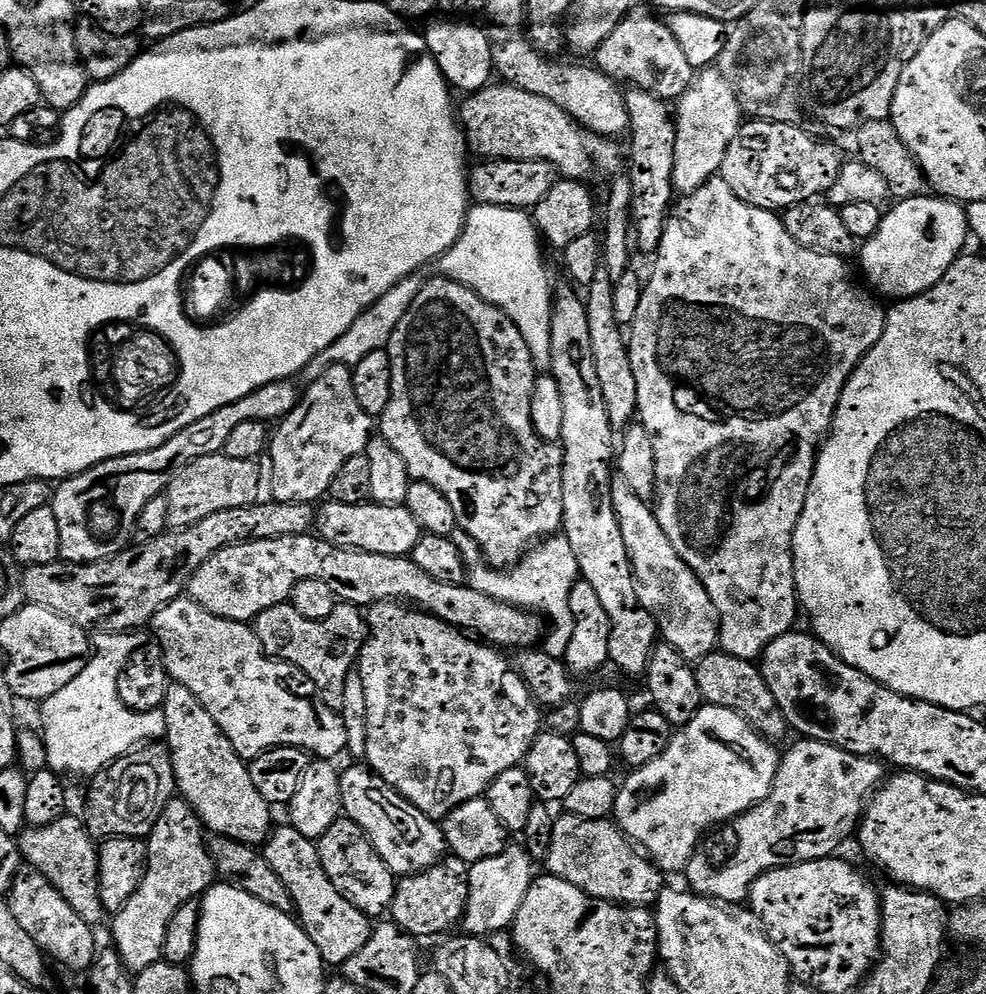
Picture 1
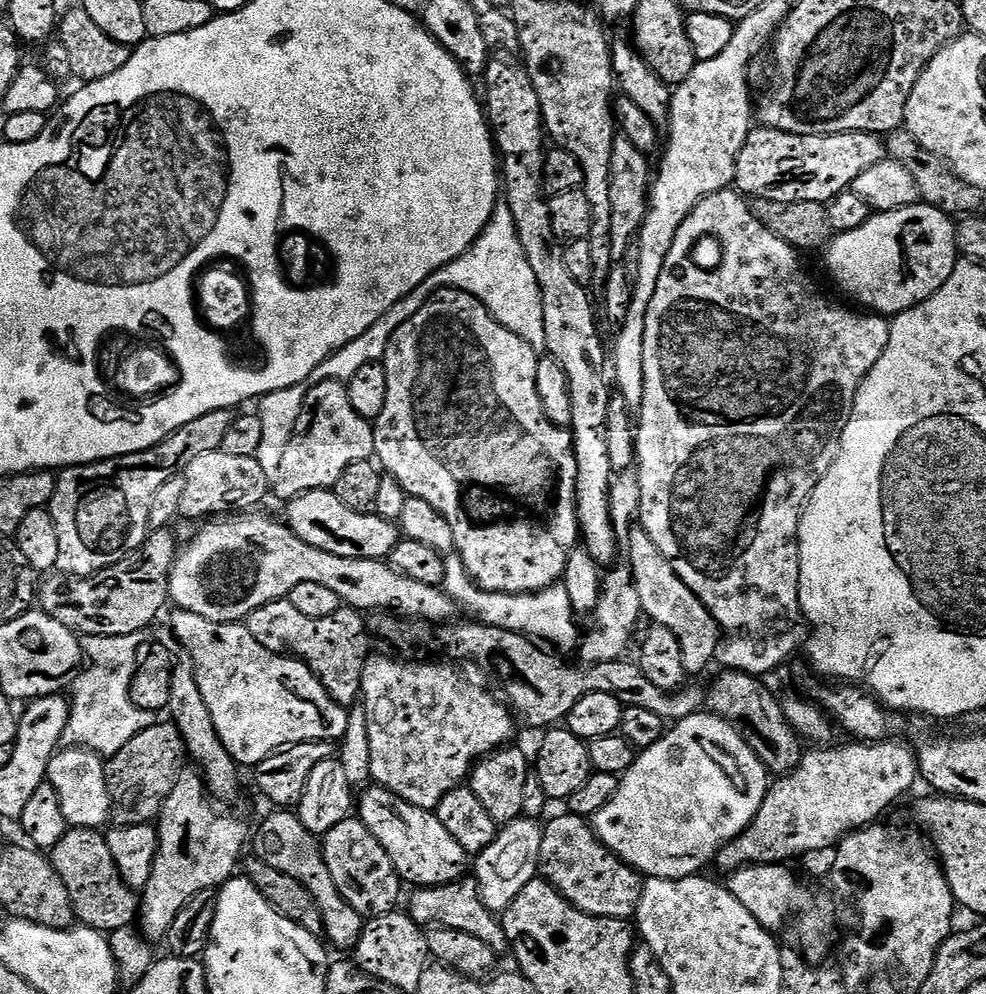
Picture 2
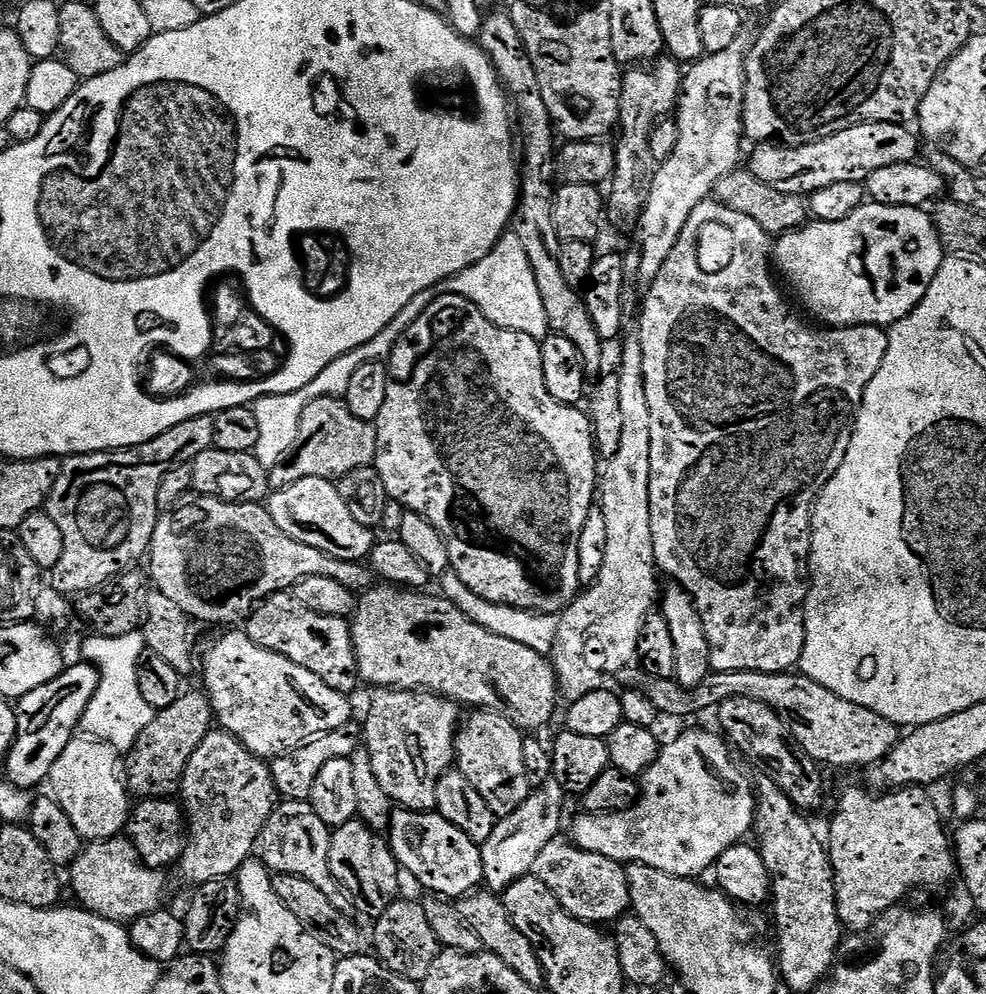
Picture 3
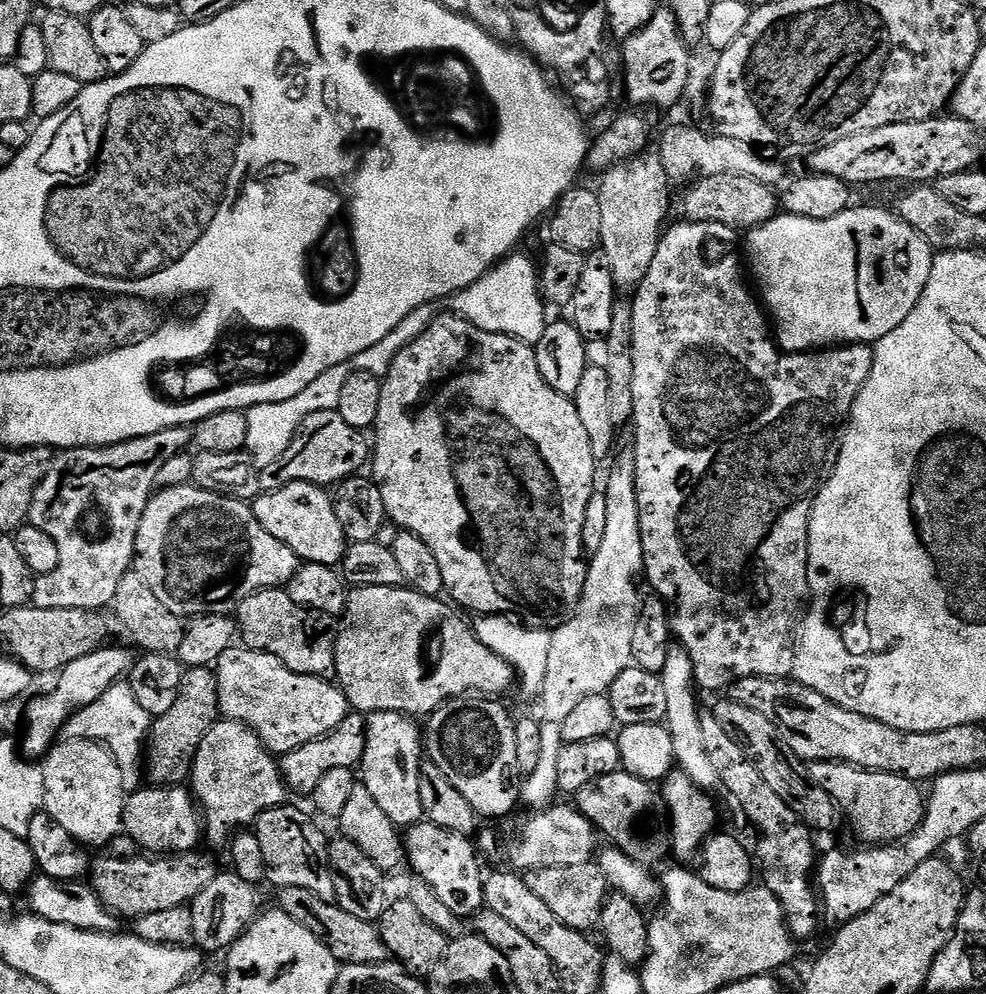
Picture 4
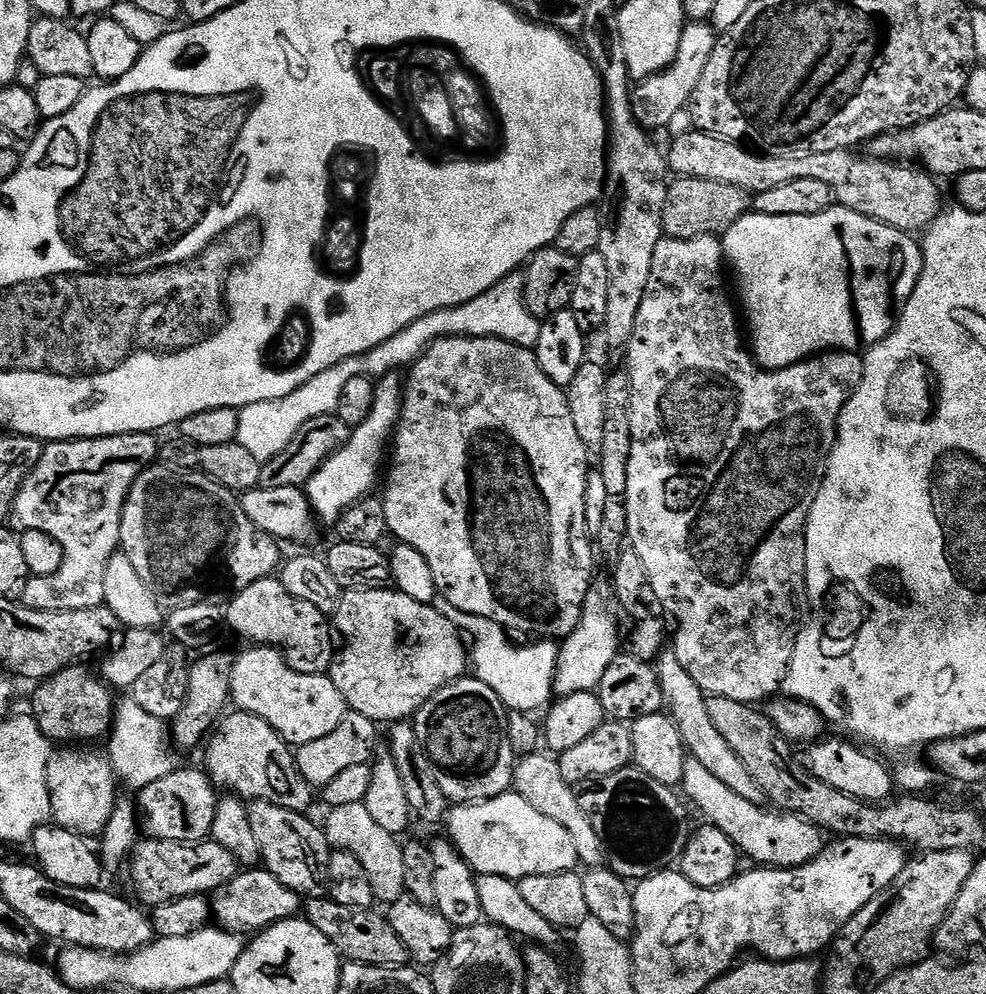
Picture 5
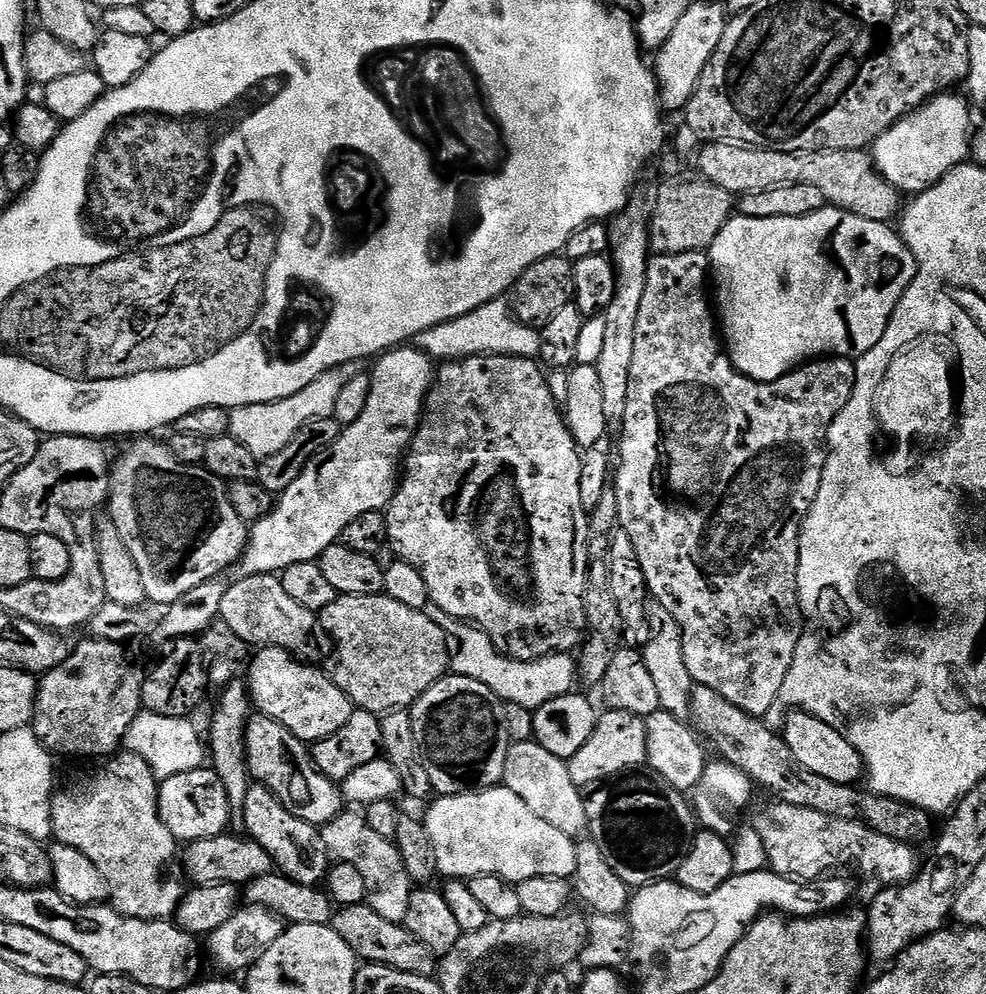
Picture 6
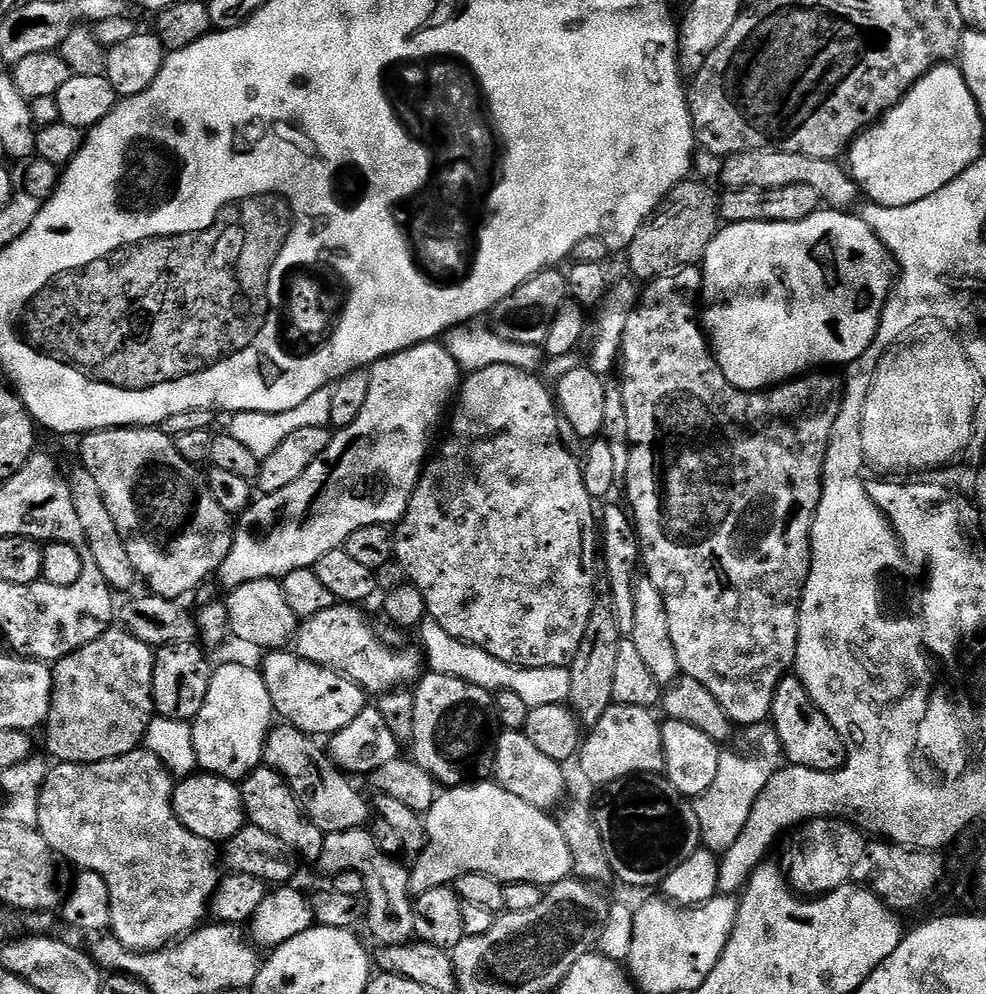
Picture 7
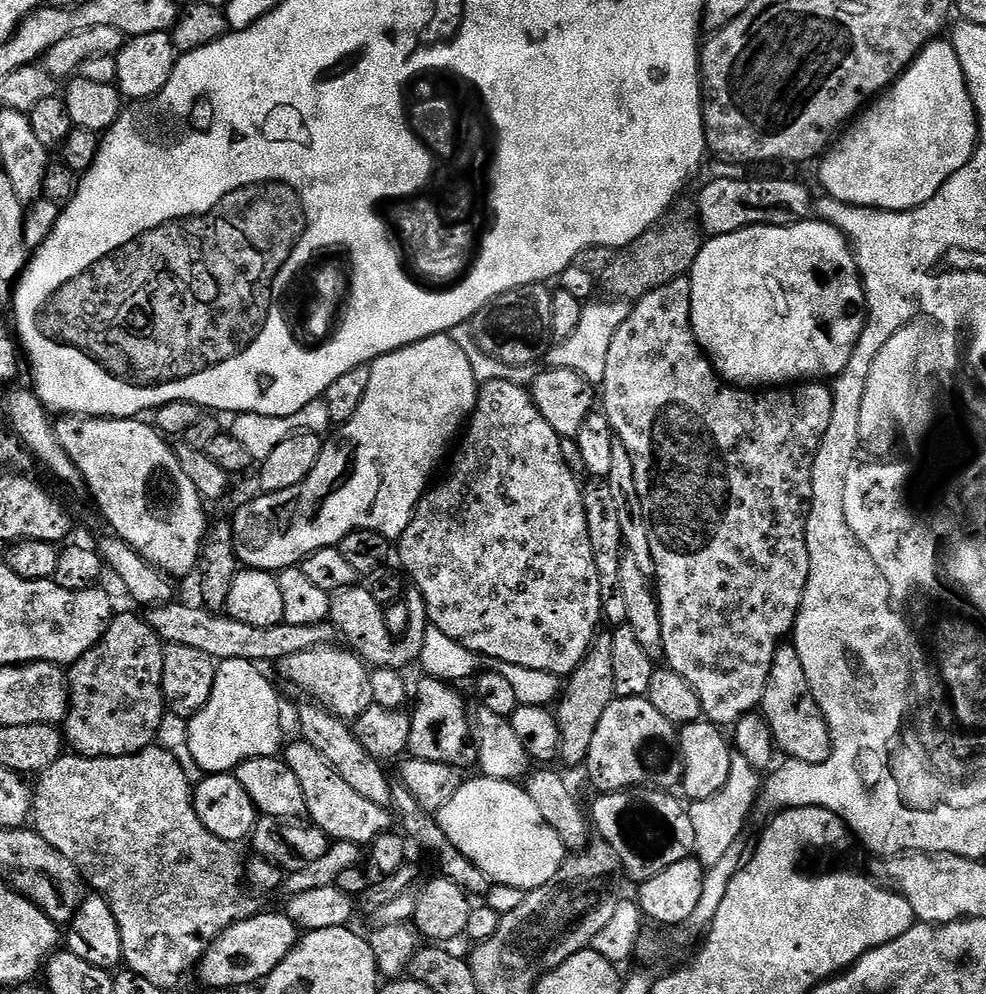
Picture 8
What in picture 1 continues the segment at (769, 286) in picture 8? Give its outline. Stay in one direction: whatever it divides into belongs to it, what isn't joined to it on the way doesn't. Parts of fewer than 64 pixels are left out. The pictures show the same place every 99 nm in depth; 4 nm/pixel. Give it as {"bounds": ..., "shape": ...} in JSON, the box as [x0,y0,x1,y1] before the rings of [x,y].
{"bounds":[858,194,970,302],"shape":[[[925,194],[893,205],[892,209],[884,212],[880,229],[871,238],[863,241],[858,252],[858,261],[864,267],[865,278],[873,284],[871,287],[881,297],[893,296],[891,299],[899,302],[930,290],[939,280],[944,279],[950,266],[965,251],[964,243],[970,240],[970,231],[965,205],[955,200],[941,198],[936,194]]]}

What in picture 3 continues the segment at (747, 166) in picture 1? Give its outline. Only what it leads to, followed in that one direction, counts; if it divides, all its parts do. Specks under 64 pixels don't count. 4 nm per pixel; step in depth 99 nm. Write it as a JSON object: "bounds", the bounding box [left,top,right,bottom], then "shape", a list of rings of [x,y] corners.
{"bounds":[747,123,920,198],"shape":[[[903,123],[859,124],[850,126],[846,130],[838,130],[838,134],[830,138],[822,138],[818,142],[803,144],[797,148],[777,146],[769,142],[753,147],[752,161],[749,162],[747,171],[758,183],[765,184],[770,190],[787,196],[807,198],[818,190],[826,190],[826,186],[834,186],[840,182],[859,184],[867,181],[868,176],[874,174],[874,170],[882,170],[884,166],[913,163],[917,159],[916,151],[920,148],[919,142],[916,141],[917,133],[913,132]]]}

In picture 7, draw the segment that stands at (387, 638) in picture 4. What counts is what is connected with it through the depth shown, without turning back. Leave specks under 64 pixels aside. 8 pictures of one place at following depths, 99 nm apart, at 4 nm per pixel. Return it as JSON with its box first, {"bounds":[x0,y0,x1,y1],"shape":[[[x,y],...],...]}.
{"bounds":[294,603,422,694],"shape":[[[336,603],[330,610],[322,610],[322,614],[314,614],[307,617],[299,625],[294,637],[294,651],[306,662],[314,662],[323,668],[333,668],[338,674],[350,678],[366,694],[383,694],[403,689],[413,682],[419,681],[422,675],[422,656],[415,648],[391,648],[388,644],[380,641],[378,633],[372,629],[372,624],[360,613],[361,609],[355,604]]]}

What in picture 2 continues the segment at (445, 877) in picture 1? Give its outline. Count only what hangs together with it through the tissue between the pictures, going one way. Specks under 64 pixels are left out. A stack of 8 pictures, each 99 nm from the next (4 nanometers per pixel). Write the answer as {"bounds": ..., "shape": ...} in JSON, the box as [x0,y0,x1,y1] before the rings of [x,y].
{"bounds":[406,878,509,954],"shape":[[[461,878],[455,880],[453,884],[443,884],[433,888],[417,887],[413,892],[416,893],[409,898],[406,911],[413,922],[421,928],[425,930],[449,928],[466,934],[474,934],[474,938],[486,942],[486,946],[490,946],[490,950],[494,950],[497,954],[509,951],[503,923],[498,919],[497,913],[492,912],[482,902],[480,885],[475,879]]]}

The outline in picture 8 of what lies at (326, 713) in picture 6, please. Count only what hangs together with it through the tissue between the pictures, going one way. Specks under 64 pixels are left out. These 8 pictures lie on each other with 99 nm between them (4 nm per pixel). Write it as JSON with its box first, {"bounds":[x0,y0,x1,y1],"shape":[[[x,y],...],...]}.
{"bounds":[278,646,373,722],"shape":[[[336,646],[311,648],[302,654],[290,654],[290,658],[282,658],[278,661],[278,668],[298,691],[309,696],[309,701],[315,702],[345,722],[352,722],[362,714],[362,710],[366,710],[373,703],[370,668],[351,650],[343,651],[339,652]]]}

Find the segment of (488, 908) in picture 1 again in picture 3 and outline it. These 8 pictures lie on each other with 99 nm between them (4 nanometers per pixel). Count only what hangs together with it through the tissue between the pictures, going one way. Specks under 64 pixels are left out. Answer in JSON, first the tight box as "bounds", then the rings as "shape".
{"bounds":[480,790,561,894],"shape":[[[544,790],[533,791],[509,816],[497,819],[492,826],[490,838],[486,838],[480,850],[483,883],[488,884],[487,891],[492,894],[503,894],[505,890],[531,873],[534,858],[542,854],[544,847],[561,835],[560,804]]]}

